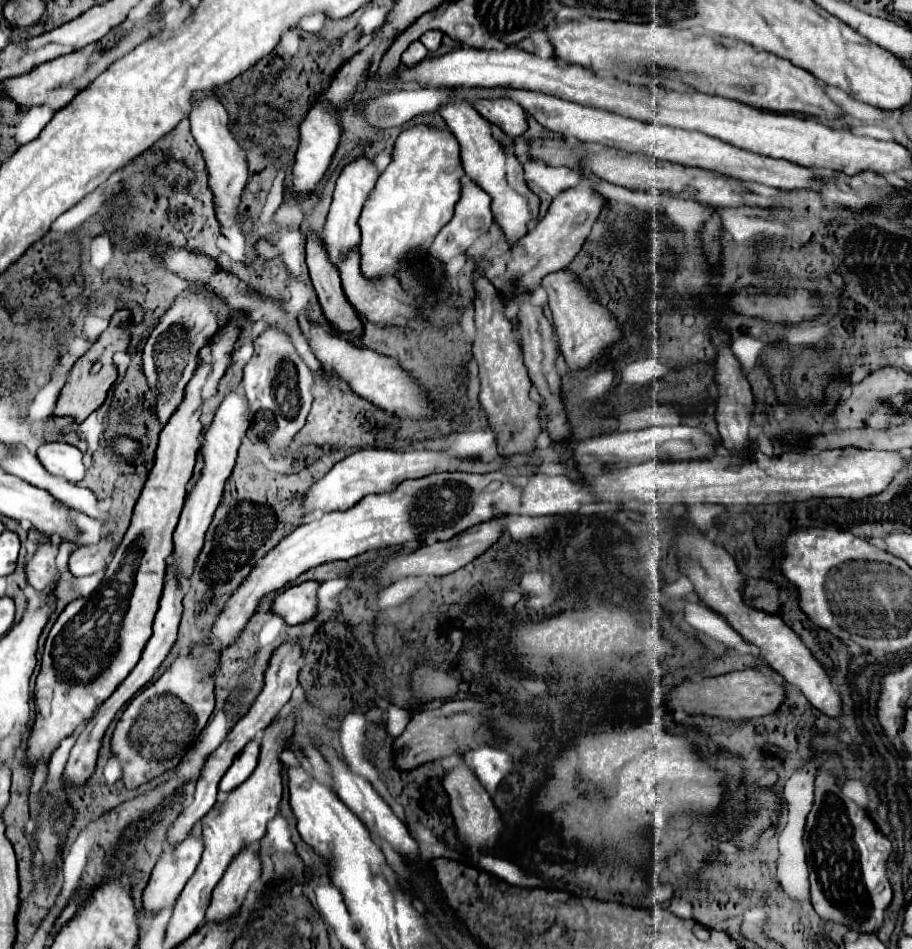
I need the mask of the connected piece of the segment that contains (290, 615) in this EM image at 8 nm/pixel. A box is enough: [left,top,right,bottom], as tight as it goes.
[272,580,320,624]

